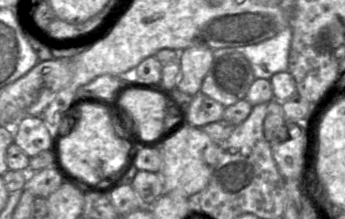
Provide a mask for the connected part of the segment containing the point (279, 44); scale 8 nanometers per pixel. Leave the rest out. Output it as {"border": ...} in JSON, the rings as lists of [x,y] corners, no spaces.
{"border":[[[287,26],[276,36],[257,44],[213,49],[213,57],[219,58],[240,53],[250,63],[256,79],[268,79],[279,72],[288,71],[292,29]]]}

